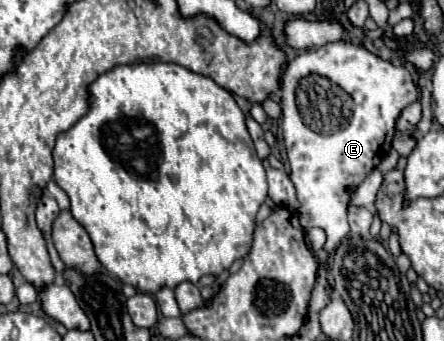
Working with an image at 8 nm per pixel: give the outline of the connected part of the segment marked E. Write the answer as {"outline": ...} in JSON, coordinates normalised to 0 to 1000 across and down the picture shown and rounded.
{"outline":[[[786,120],[696,144],[646,185],[633,232],[633,378],[678,595],[673,648],[687,672],[718,666],[736,683],[736,760],[718,783],[736,801],[741,842],[750,842],[741,760],[786,689],[786,578],[881,443],[890,355],[939,284],[944,261],[912,196],[890,196]]]}

